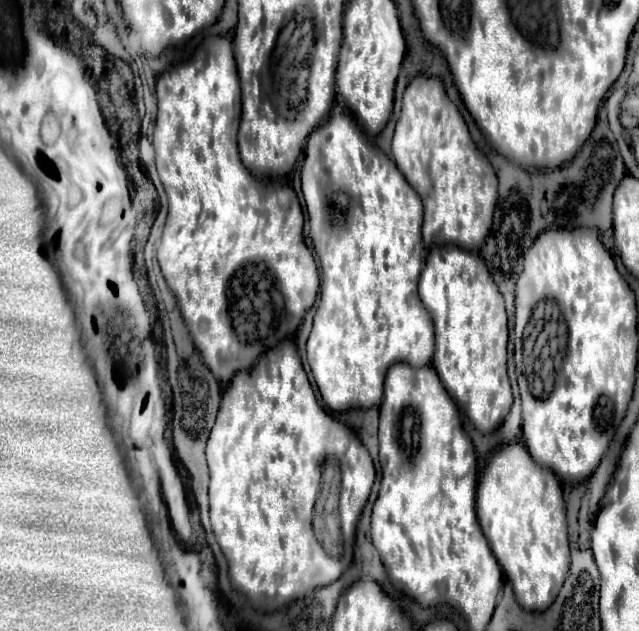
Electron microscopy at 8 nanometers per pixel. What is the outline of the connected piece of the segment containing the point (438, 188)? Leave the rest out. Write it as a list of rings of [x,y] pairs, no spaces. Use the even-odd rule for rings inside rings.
[[[418,74],[406,86],[402,114],[392,138],[392,154],[406,180],[424,196],[421,230],[425,245],[456,242],[460,248],[480,250],[492,226],[498,180],[488,158],[472,142],[468,126],[448,98],[440,76]],[[426,206],[432,208],[430,226],[426,226]]]

